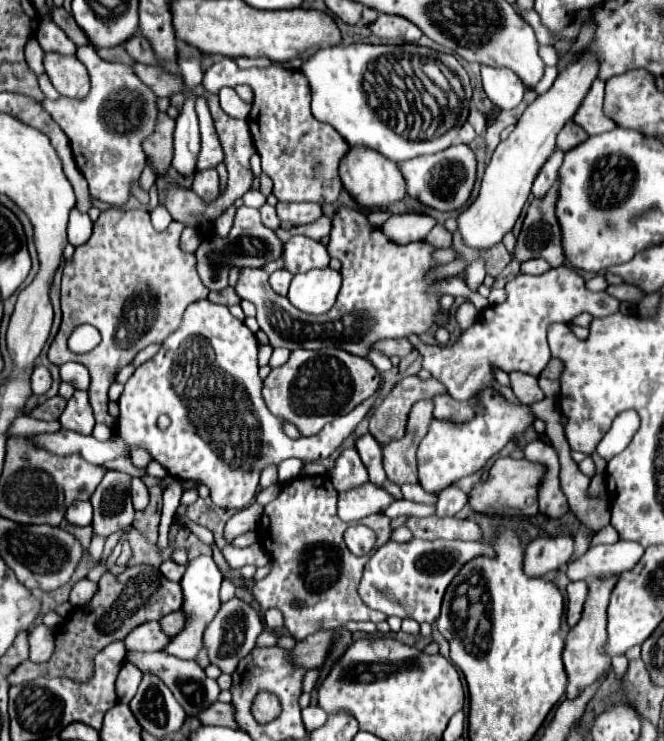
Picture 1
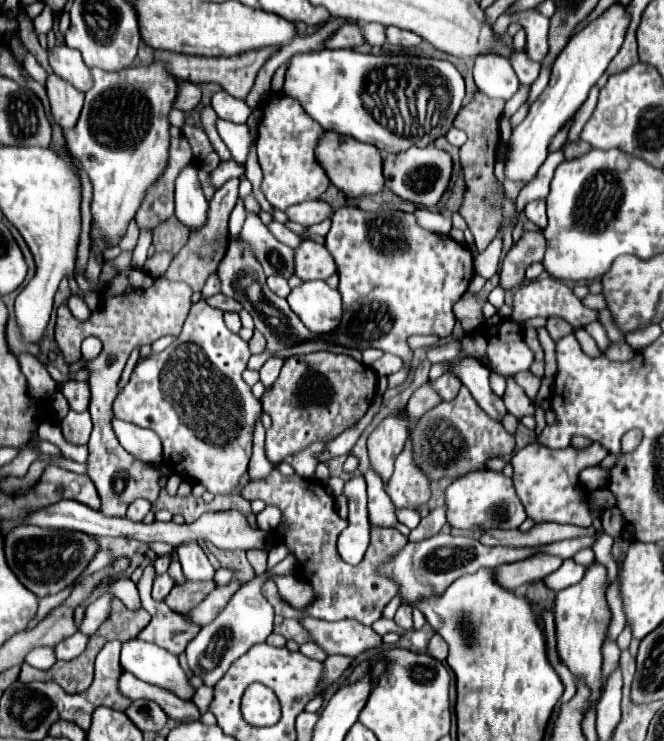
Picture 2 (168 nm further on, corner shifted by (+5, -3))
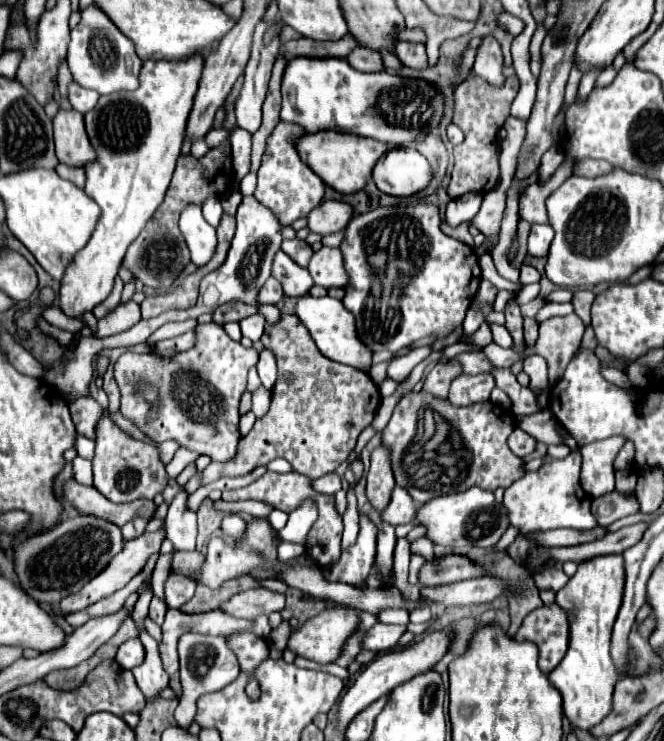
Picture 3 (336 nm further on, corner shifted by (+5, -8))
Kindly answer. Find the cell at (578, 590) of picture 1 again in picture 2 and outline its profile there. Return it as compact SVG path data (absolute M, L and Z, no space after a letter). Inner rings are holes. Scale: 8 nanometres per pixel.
M592 565L584 579L568 589L558 591L554 601L554 617L556 617L556 641L558 641L558 655L568 665L568 669L574 675L582 675L588 681L588 687L592 689L592 699L598 699L600 691L600 667L602 667L602 653L600 647L604 643L604 635L610 623L610 609L604 595L604 583L606 583L606 567Z

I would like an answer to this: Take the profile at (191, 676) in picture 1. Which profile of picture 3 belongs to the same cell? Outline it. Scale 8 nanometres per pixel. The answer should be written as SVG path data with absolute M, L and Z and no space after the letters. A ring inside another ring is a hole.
M132 638L132 640L124 642L124 644L118 648L116 662L118 662L122 668L132 670L132 668L134 668L134 666L138 666L142 660L144 660L144 648L142 648L140 640Z

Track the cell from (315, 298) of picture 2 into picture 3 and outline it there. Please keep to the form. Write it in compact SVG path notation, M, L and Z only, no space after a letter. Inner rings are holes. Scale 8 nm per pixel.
M306 294L306 296L298 298L296 316L308 328L312 340L316 342L318 350L326 358L330 358L334 362L340 362L340 364L346 364L346 366L352 366L356 370L368 372L368 368L372 366L372 352L368 350L368 346L364 346L360 342L360 338L356 338L356 320L354 320L352 312L348 312L340 300L330 298L330 296L314 298L314 296Z

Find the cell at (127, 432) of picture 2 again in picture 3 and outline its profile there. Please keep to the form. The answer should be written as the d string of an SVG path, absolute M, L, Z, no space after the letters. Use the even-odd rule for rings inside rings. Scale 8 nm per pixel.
M166 440L166 442L158 444L158 450L160 450L160 454L162 454L162 462L168 464L168 462L172 460L172 456L174 456L174 452L176 452L178 448L180 448L180 446L178 446L176 440Z

